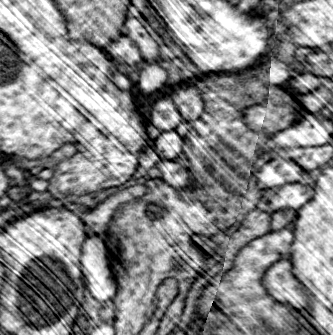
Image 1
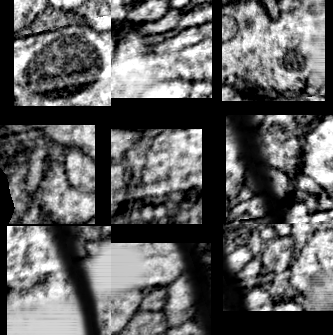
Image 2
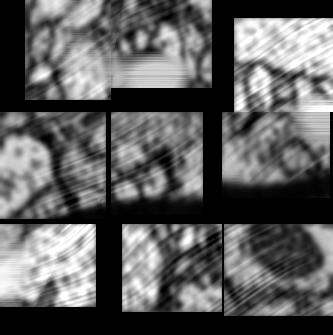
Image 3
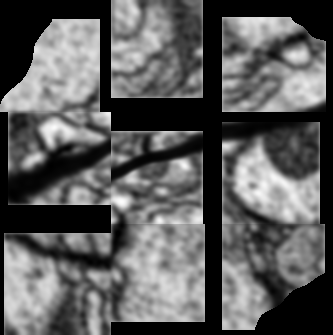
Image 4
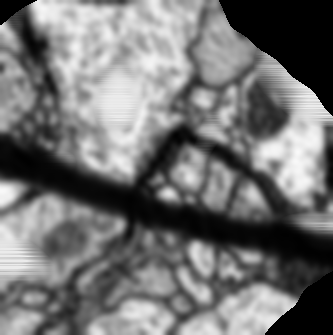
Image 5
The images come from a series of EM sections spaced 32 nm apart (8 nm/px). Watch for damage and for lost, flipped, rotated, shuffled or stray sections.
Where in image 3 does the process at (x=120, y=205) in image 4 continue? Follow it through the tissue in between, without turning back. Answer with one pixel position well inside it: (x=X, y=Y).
(x=157, y=181)

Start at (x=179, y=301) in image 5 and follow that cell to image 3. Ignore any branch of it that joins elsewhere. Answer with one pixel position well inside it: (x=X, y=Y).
(x=283, y=87)

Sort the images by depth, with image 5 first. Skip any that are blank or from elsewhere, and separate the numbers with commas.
5, 4, 2, 1, 3

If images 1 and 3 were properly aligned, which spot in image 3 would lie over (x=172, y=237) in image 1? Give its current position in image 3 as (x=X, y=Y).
(x=240, y=162)

